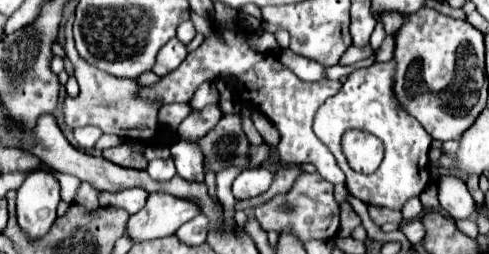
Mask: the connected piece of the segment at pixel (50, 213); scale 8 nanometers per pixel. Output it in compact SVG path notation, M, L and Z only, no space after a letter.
M36 170L26 176L16 192L20 228L28 232L30 238L44 236L56 220L56 206L60 202L58 180L46 170Z

